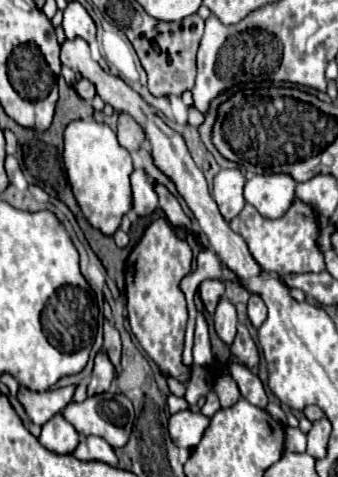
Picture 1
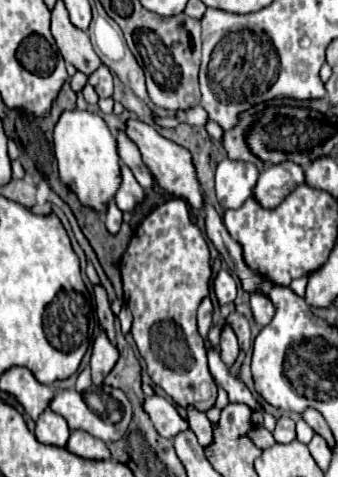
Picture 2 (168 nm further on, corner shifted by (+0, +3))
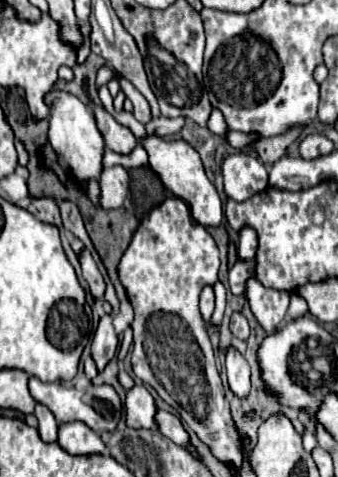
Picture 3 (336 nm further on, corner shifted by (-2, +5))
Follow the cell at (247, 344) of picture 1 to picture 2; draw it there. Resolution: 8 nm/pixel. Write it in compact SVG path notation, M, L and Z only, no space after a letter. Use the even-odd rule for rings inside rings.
M232 311L226 317L226 323L230 323L230 327L234 329L234 333L238 337L238 343L240 343L240 349L246 353L252 347L252 335L250 335L250 325L248 325L246 317L238 311Z

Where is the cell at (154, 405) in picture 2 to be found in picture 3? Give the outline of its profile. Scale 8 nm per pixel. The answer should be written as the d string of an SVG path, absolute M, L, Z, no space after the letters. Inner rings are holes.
M134 385L132 389L126 391L124 411L126 411L126 425L128 427L132 427L132 429L142 429L142 427L144 429L158 429L154 423L156 403L144 385Z

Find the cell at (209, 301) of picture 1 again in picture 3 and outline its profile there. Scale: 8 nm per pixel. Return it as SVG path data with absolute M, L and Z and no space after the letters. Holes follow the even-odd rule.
M240 259L232 269L230 269L230 291L234 295L242 295L246 291L246 281L254 275L254 259Z

